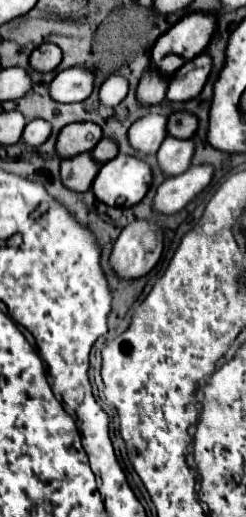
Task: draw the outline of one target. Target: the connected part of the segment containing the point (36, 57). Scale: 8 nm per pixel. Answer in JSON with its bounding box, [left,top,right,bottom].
[30,43,62,73]

